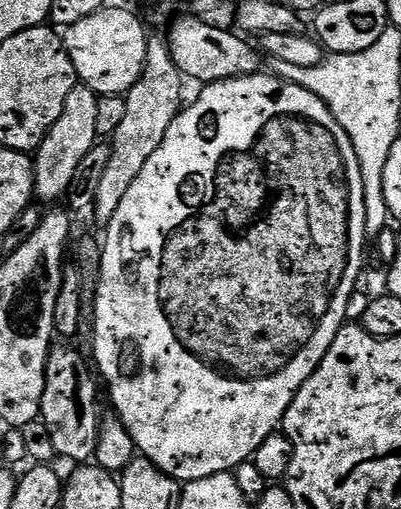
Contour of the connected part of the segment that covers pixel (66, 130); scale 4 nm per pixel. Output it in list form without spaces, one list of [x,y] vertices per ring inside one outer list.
[[[84,84],[71,88],[59,120],[55,120],[51,132],[47,132],[43,144],[33,158],[33,192],[38,199],[57,202],[61,198],[62,201],[73,183],[73,177],[79,168],[79,160],[83,160],[83,156],[87,156],[87,152],[91,152],[91,148],[98,145],[99,135],[95,128],[95,119],[99,112],[98,97],[91,87]]]

